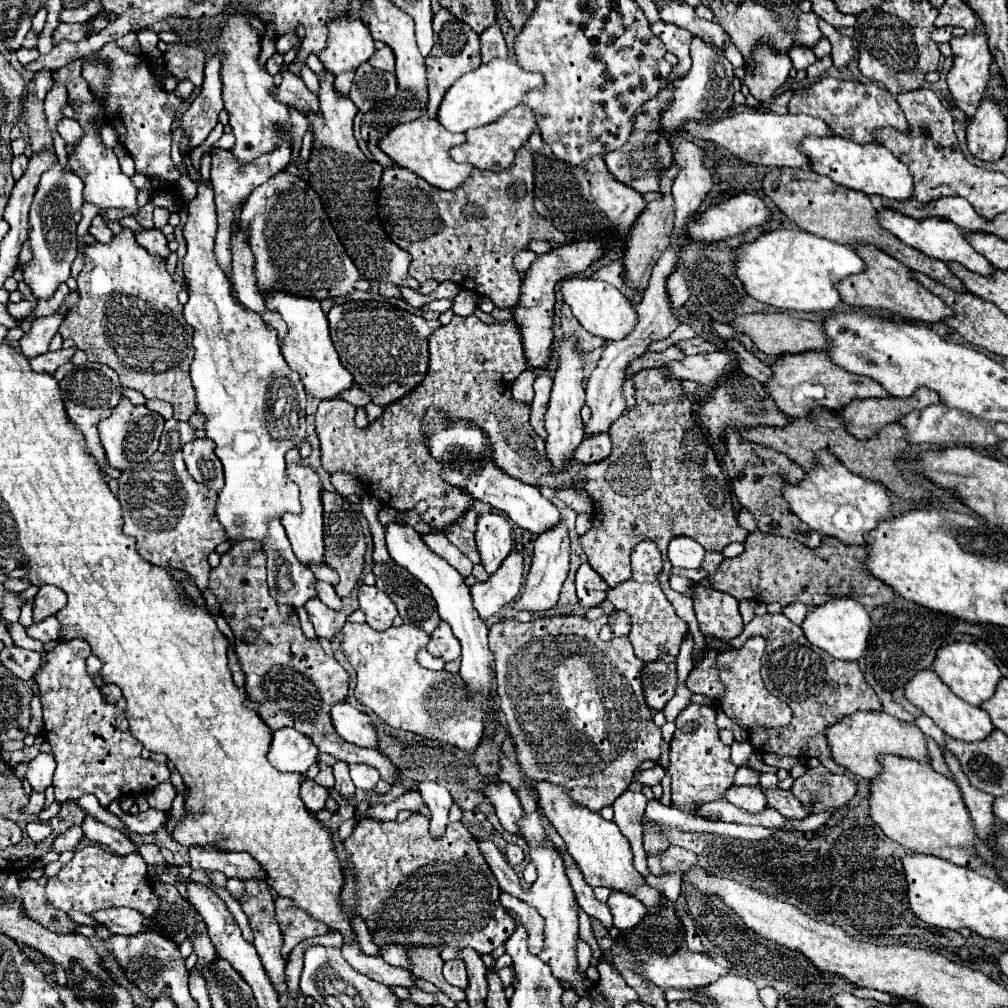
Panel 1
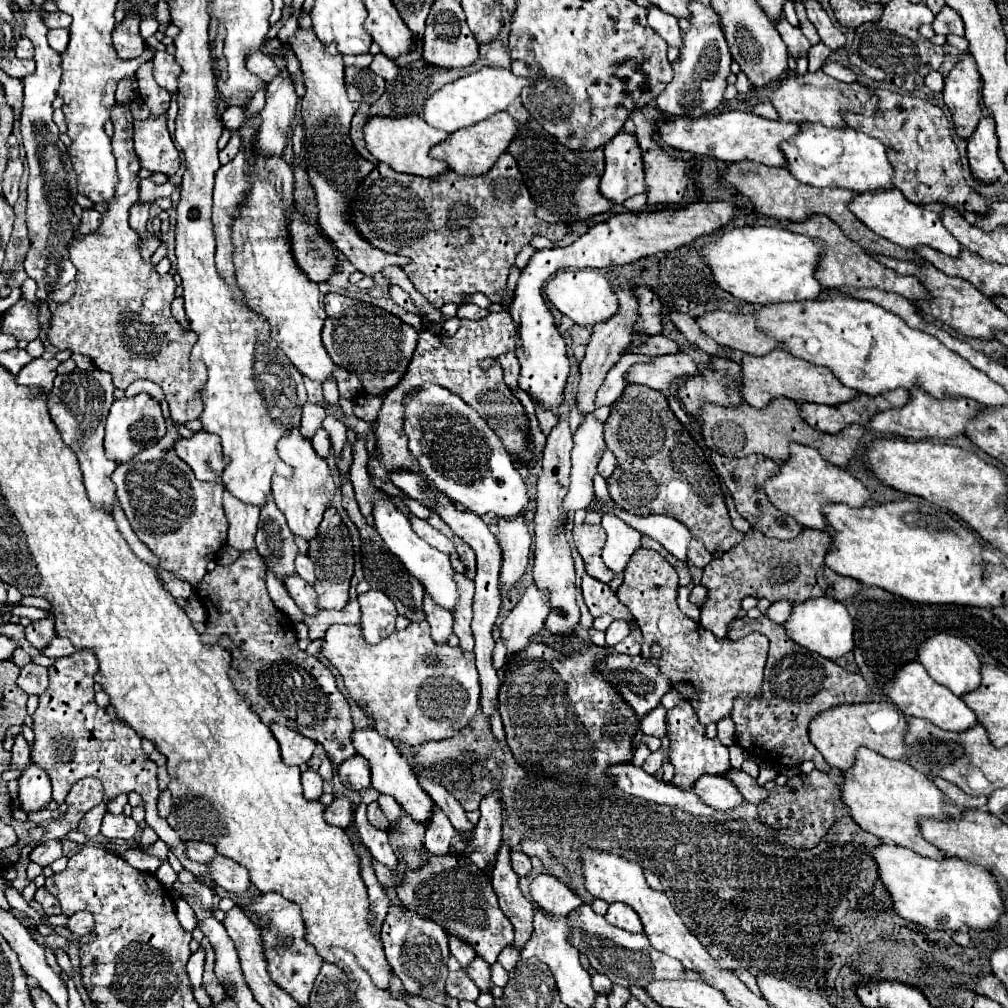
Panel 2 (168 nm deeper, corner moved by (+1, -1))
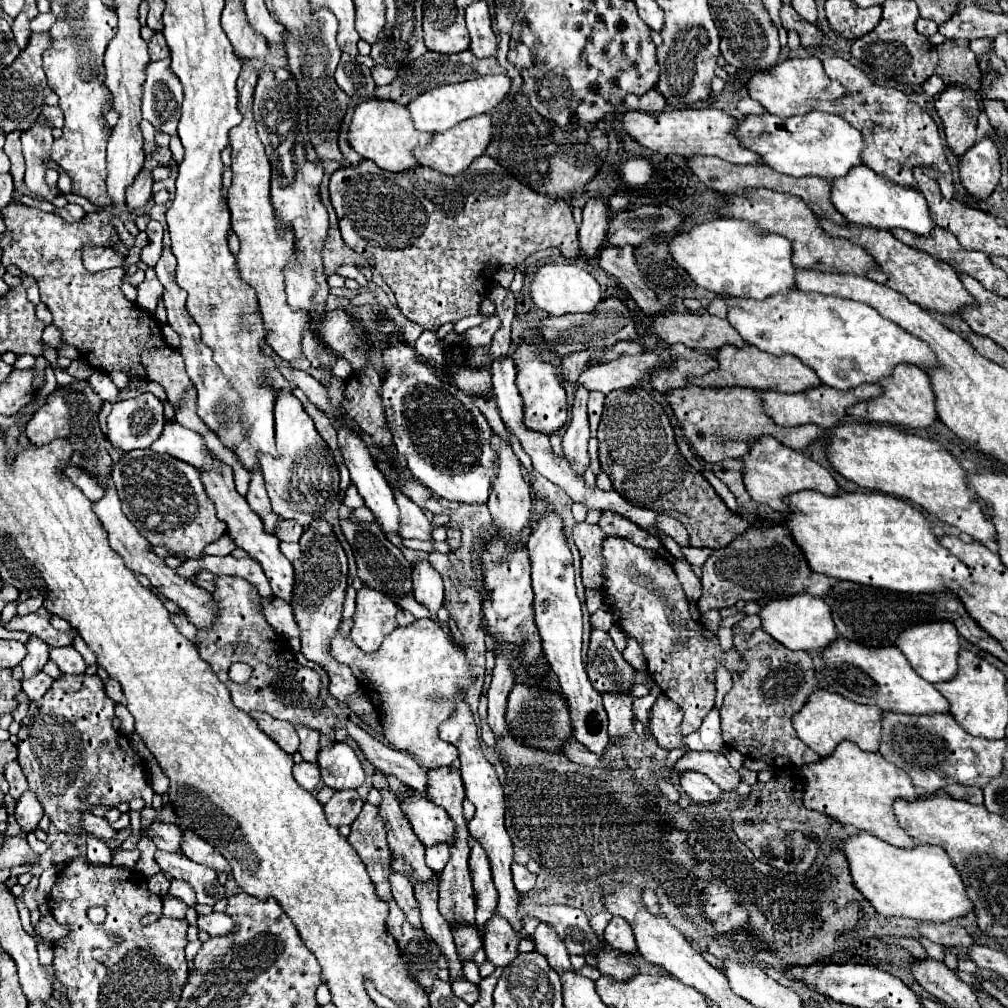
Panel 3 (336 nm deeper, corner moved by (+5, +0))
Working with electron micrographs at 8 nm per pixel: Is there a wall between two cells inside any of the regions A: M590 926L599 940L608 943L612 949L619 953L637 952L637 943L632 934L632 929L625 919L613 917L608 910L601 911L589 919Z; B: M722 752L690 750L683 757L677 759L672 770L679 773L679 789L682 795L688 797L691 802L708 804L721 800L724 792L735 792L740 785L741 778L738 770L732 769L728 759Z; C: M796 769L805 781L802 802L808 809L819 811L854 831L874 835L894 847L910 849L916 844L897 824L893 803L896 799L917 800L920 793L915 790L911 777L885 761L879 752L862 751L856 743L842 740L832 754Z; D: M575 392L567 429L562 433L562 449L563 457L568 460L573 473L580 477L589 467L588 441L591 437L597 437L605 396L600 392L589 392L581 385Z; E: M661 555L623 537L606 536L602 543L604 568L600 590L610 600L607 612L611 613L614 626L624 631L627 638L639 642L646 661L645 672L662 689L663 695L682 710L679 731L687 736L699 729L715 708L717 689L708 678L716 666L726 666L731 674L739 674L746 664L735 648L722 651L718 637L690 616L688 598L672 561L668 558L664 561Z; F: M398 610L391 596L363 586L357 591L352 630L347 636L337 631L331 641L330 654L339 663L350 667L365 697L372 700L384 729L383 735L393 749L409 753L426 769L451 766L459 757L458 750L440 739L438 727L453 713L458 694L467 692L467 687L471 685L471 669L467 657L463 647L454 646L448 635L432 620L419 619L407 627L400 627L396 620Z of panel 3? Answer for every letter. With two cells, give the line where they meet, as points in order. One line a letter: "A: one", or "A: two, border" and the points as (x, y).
A: two, border (613, 917), (604, 927), (603, 942)
B: two, border (679, 773), (688, 769), (702, 772), (723, 792)
C: one
D: two, border (589, 392), (586, 402), (586, 416), (591, 436)
E: one
F: two, border (398, 625), (373, 652), (362, 650), (349, 638), (349, 635)

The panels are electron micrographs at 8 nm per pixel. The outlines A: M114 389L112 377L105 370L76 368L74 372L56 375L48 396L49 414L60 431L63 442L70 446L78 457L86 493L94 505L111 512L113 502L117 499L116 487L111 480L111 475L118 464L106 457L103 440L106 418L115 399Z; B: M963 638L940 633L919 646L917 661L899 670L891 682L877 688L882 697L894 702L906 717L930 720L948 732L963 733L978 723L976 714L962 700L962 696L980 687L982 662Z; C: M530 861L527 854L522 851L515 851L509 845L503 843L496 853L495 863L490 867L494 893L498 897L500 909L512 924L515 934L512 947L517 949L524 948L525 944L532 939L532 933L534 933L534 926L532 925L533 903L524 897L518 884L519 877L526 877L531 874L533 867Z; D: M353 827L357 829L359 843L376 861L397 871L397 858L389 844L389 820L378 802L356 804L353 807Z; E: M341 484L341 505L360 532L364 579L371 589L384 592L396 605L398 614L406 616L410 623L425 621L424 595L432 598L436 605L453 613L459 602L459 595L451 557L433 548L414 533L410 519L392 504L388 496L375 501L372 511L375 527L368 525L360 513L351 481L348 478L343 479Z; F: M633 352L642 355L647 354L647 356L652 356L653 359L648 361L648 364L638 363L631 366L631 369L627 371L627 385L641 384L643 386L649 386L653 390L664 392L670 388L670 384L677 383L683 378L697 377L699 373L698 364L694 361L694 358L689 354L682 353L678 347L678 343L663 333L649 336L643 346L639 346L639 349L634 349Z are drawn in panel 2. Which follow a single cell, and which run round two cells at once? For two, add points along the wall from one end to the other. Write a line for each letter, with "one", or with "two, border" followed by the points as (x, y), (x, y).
A: one
B: two, border (917, 661), (934, 680), (960, 697)
C: two, border (512, 849), (510, 851), (510, 867), (518, 877)
D: two, border (367, 805), (367, 819), (377, 828), (386, 831)
E: two, border (375, 526), (375, 530), (383, 544), (420, 584), (425, 594)
F: two, border (680, 352), (655, 355), (653, 357)

